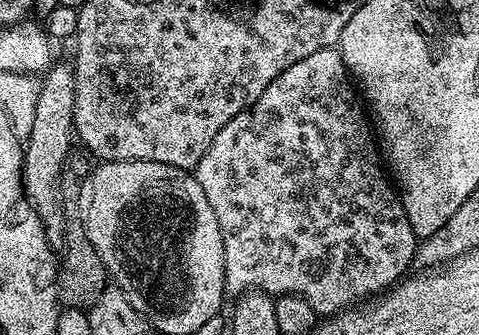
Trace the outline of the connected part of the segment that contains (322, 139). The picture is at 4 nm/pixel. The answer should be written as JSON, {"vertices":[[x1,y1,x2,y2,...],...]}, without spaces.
{"vertices":[[338,49,313,52,313,56,297,60,293,68,285,68,285,72,281,72,281,76,277,76,277,80,273,80,273,84,269,84,265,92,261,92,261,96,252,106,233,116,233,120,229,120,229,124,225,124,225,128,217,132,213,144,209,144,205,156,201,156,193,173,221,228,221,240,225,248,225,290,228,295,238,296,249,290,261,290,272,296,296,294,310,304,316,315,330,316,394,286,408,273,407,265,410,267,414,263,417,239,409,224,409,216,405,216,402,197,381,165,381,154,373,137,372,123,361,105,360,95,353,85,351,75,347,73,347,66,341,60]]}

